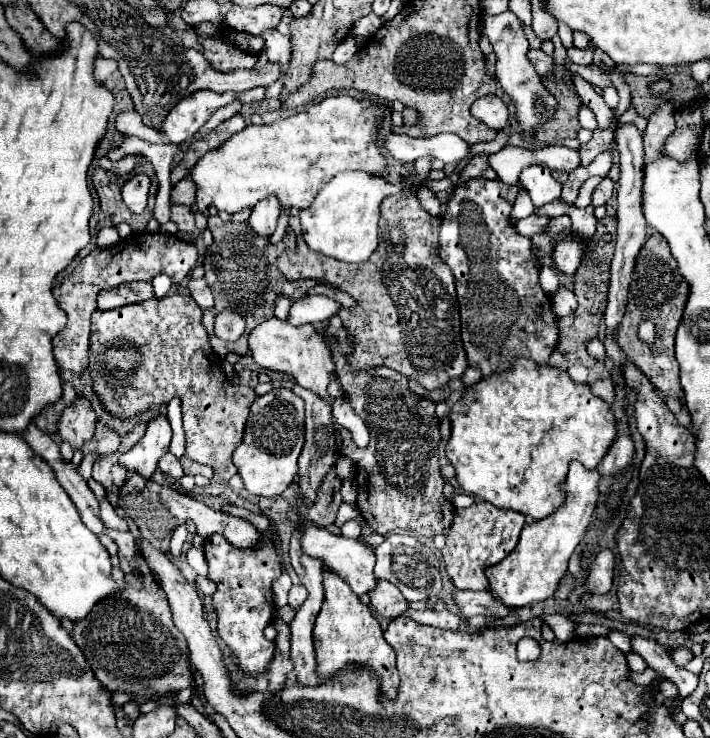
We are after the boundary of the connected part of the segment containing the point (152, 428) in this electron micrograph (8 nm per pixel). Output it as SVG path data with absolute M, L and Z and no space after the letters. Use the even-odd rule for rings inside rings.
M164 414L150 420L146 434L120 456L120 462L128 470L140 472L146 480L152 478L152 472L156 470L158 460L168 452L170 446L170 422Z

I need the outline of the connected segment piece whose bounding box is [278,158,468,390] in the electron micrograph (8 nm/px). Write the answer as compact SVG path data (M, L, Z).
M418 158L416 162L402 166L400 182L404 186L398 194L382 202L380 242L376 252L366 262L360 262L358 266L354 266L334 258L326 258L324 254L310 250L302 240L298 214L290 214L288 226L296 234L296 250L288 250L286 254L280 254L278 268L290 280L312 278L326 286L348 292L356 300L356 306L342 308L338 312L338 316L342 318L342 326L350 332L354 340L352 352L346 356L346 360L350 360L356 370L388 366L408 378L416 378L426 390L436 390L444 386L450 378L460 376L468 368L468 362L466 362L466 352L460 338L460 312L458 312L458 300L454 290L454 276L438 256L438 232L440 232L442 220L430 216L418 202L418 188L426 182L430 170L432 170L432 158Z

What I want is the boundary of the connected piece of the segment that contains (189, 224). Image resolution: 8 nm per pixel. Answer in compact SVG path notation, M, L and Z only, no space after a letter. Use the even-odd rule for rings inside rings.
M174 204L174 208L172 208L172 222L176 222L176 224L178 224L180 232L190 234L192 242L196 242L196 240L198 240L200 230L196 228L196 224L194 224L194 214L190 212L190 208L188 208L188 206L178 206L178 204Z

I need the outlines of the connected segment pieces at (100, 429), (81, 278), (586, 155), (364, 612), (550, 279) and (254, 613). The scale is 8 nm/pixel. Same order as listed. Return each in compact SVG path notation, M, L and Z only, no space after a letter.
M96 420L96 430L94 430L94 436L92 436L92 442L88 442L86 446L82 446L82 452L84 454L96 452L98 456L104 456L104 454L116 452L118 444L120 444L118 432L112 430L110 426L102 424L100 420Z
M138 232L130 234L126 240L120 240L118 246L110 250L92 250L86 258L76 264L70 276L66 276L60 284L54 286L52 294L58 306L66 312L68 322L66 326L52 338L54 358L60 370L72 372L78 378L88 372L88 350L90 350L90 314L96 310L96 294L104 288L114 288L122 282L132 280L152 280L158 274L166 274L172 282L182 282L190 276L192 268L196 266L198 250L192 242L184 242L178 236L170 236L164 232Z
M596 128L592 140L590 140L588 144L582 144L582 146L580 146L582 166L590 164L598 154L602 154L602 152L606 152L606 150L612 154L612 168L609 177L614 182L617 182L620 178L620 154L616 140L614 140L614 132L612 132L612 128Z
M324 568L324 604L314 624L314 648L316 648L316 660L318 660L318 676L330 678L338 670L346 666L366 666L374 674L382 678L380 688L388 698L396 698L398 692L398 670L396 670L396 654L394 648L384 640L382 628L370 610L352 590L346 586L338 574Z
M544 266L540 270L540 286L542 290L546 290L546 294L556 294L558 292L558 286L560 286L560 280L558 280L558 272L550 266Z
M264 532L260 534L266 538L266 546L262 546L262 550L234 550L222 534L212 534L204 540L208 578L216 584L212 606L218 614L218 634L236 654L238 666L250 676L262 674L274 656L274 642L264 638L264 628L270 624L276 610L272 582L282 574L282 562L274 550L272 538Z

